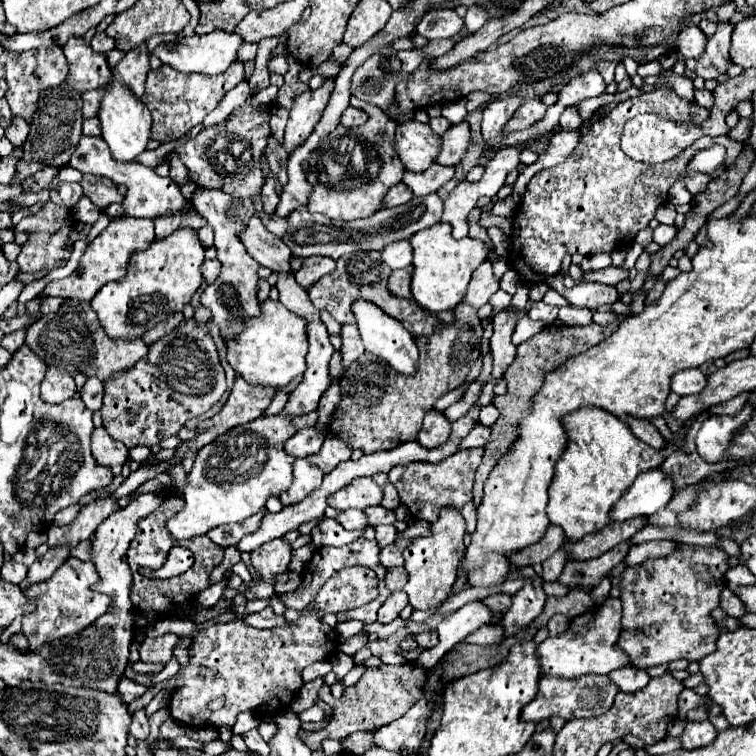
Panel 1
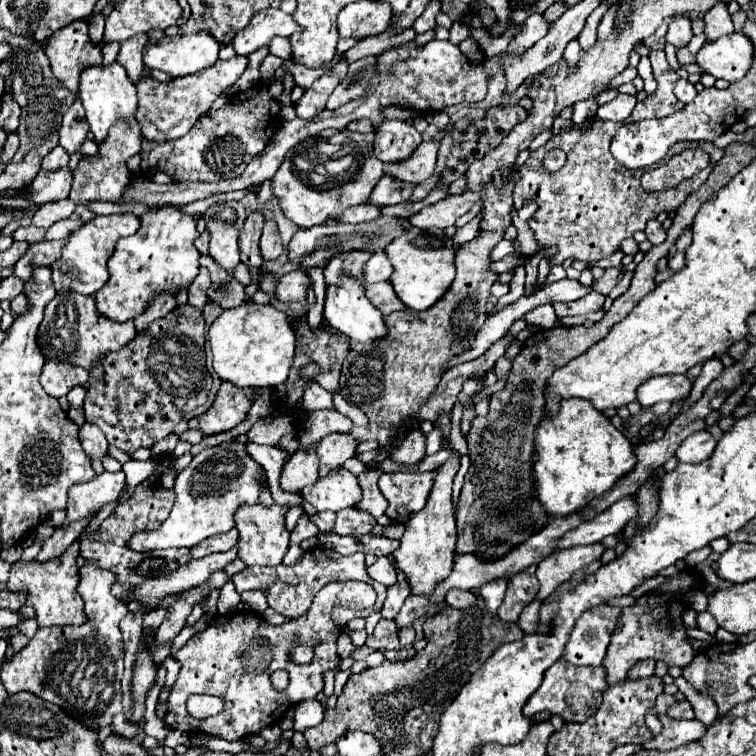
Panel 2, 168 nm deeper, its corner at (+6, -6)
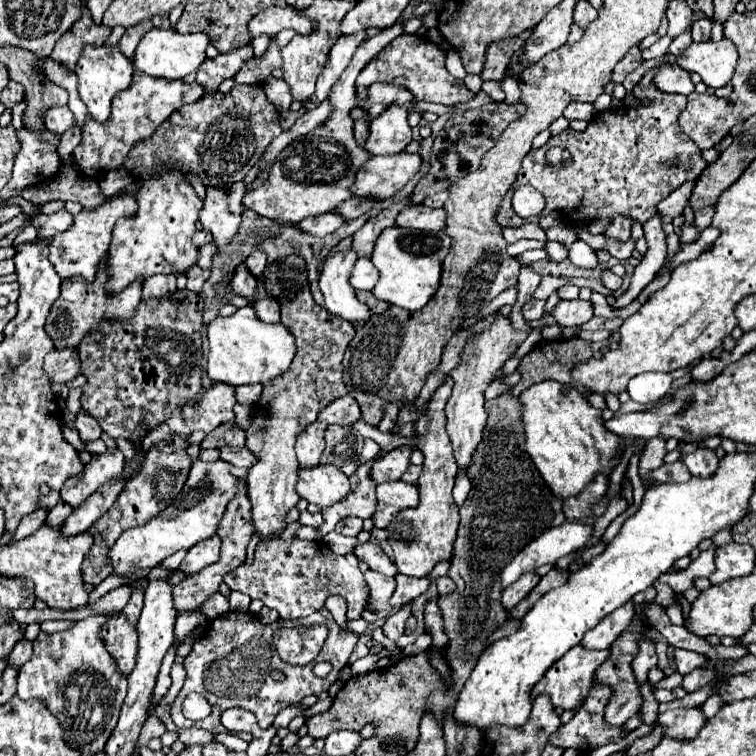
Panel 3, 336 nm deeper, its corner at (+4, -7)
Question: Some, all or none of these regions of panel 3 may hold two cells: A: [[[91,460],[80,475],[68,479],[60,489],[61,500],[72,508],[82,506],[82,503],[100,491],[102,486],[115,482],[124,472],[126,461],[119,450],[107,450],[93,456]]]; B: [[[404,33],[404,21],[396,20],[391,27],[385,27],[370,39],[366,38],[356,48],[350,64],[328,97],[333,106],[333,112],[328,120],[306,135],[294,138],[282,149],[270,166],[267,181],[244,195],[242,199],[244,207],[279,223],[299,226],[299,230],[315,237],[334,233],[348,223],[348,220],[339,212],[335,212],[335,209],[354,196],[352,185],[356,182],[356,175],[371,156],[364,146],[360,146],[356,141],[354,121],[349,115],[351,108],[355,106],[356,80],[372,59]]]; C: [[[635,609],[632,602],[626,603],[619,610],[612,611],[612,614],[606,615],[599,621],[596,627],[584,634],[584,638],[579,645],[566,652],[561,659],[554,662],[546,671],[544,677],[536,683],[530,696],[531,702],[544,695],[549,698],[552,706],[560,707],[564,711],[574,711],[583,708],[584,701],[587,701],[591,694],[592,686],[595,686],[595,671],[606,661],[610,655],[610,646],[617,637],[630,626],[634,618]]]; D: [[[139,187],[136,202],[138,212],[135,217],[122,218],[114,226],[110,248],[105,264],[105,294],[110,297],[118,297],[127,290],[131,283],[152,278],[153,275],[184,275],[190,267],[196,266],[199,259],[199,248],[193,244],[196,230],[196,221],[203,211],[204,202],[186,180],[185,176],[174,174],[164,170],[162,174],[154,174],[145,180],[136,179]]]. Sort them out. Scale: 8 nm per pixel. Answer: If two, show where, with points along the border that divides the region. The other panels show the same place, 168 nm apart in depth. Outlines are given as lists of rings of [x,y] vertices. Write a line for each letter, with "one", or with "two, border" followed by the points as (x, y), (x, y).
A: one
B: two, border (334, 212), (330, 210), (317, 217), (307, 217), (299, 225)
C: two, border (579, 645), (590, 650), (608, 650)
D: one

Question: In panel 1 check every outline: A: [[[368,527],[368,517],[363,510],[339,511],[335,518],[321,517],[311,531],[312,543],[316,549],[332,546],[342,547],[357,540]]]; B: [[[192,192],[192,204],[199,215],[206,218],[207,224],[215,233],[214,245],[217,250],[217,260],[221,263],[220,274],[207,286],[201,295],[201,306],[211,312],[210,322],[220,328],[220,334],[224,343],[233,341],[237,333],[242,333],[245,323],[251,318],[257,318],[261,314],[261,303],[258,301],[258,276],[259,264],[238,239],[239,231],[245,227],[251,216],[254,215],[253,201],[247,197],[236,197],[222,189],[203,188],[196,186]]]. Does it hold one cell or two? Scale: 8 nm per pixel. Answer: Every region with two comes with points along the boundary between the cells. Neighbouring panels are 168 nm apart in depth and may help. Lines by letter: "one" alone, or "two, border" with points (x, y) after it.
A: two, border (335, 517), (346, 529), (361, 531)
B: one

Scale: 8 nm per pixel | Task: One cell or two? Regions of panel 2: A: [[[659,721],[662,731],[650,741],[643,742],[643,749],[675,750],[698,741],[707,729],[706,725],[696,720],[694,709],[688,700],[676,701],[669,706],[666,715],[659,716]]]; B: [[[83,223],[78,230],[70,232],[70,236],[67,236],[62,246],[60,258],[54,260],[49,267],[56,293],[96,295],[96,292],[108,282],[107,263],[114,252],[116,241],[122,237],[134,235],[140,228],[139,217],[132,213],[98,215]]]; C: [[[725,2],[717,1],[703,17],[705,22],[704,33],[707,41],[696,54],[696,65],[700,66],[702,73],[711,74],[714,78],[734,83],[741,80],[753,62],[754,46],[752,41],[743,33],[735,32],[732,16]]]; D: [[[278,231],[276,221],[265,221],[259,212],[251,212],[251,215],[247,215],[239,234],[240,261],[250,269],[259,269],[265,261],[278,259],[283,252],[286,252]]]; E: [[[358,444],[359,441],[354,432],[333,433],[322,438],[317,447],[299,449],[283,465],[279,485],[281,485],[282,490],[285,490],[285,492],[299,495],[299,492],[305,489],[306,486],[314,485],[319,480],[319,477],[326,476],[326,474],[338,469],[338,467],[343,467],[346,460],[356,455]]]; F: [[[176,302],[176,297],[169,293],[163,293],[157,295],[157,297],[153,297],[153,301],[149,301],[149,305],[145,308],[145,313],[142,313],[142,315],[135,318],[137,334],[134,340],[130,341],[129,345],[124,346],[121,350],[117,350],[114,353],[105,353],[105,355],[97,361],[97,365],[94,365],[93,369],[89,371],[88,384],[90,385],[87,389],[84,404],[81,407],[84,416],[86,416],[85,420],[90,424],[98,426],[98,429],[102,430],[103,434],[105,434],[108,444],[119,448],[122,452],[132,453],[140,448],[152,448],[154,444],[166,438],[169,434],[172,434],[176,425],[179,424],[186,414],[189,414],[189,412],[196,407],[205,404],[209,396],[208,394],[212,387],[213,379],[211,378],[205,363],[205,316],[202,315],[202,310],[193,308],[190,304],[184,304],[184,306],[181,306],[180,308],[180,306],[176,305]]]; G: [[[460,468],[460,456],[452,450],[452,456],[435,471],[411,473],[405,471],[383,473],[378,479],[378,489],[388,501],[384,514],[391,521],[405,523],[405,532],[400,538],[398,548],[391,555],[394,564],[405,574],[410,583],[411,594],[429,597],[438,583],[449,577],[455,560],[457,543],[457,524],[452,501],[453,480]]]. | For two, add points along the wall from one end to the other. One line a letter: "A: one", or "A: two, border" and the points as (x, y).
A: two, border (666, 715), (677, 718), (695, 717)
B: one
C: two, border (734, 31), (720, 36), (707, 41)
D: two, border (265, 221), (258, 241), (259, 253), (263, 262)
E: two, border (317, 447), (318, 462), (319, 476)
F: two, border (176, 306), (164, 317), (152, 321), (142, 330), (137, 331)
G: two, border (435, 471), (425, 504), (413, 512), (405, 523)

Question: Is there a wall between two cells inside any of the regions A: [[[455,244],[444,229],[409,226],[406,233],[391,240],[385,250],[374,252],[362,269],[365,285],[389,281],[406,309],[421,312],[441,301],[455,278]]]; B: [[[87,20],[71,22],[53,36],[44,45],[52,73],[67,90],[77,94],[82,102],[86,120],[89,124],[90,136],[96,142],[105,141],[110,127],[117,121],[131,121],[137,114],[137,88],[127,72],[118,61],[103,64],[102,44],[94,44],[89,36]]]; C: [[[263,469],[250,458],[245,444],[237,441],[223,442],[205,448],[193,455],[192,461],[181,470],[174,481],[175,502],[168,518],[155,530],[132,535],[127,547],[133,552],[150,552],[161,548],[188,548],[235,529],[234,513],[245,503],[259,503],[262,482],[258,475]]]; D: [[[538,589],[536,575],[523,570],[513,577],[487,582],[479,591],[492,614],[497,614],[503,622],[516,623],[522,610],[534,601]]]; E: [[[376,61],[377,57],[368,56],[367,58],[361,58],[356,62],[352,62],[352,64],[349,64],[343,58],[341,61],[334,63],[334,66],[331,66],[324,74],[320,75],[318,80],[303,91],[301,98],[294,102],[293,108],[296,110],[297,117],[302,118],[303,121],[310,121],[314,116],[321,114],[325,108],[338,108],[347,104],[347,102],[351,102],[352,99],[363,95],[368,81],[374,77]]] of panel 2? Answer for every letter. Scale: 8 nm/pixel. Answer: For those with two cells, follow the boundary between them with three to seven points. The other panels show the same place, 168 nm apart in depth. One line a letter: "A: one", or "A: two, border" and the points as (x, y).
A: two, border (383, 251), (392, 268), (389, 279)
B: two, border (102, 64), (87, 65), (81, 71), (77, 93)
C: one
D: two, border (509, 577), (503, 599), (497, 607), (497, 613)
E: two, border (349, 64), (345, 75), (327, 97), (326, 107)

